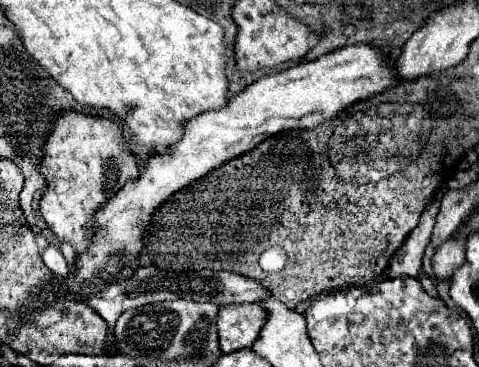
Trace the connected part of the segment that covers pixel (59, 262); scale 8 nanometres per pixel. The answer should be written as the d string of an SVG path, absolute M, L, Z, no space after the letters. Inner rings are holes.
M48 245L40 255L42 255L42 261L46 263L46 267L48 267L54 275L66 277L66 275L70 273L70 269L68 269L68 265L66 265L66 259L64 259L64 255L60 253L58 247Z

